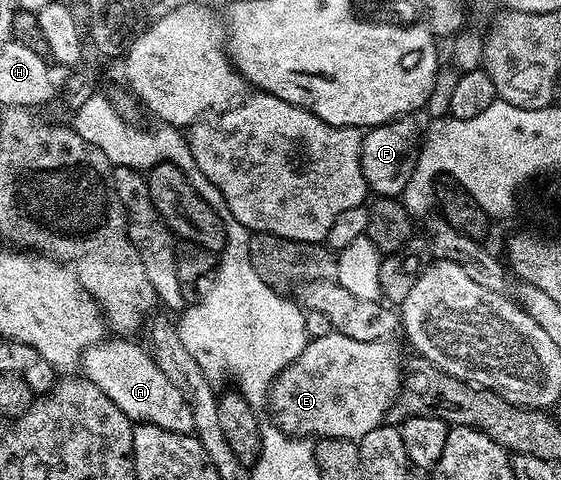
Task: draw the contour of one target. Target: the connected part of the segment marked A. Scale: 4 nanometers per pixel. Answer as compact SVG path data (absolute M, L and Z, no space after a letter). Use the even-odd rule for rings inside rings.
M115 336L112 342L104 340L96 346L90 346L81 359L82 369L87 369L84 370L86 378L97 384L97 388L101 388L101 392L105 392L105 396L109 396L109 400L113 400L113 404L117 404L117 408L121 408L121 412L125 412L132 423L147 422L168 429L171 434L194 435L193 412L181 388L177 388L161 372L144 347L143 351L141 347L127 341L131 340Z

